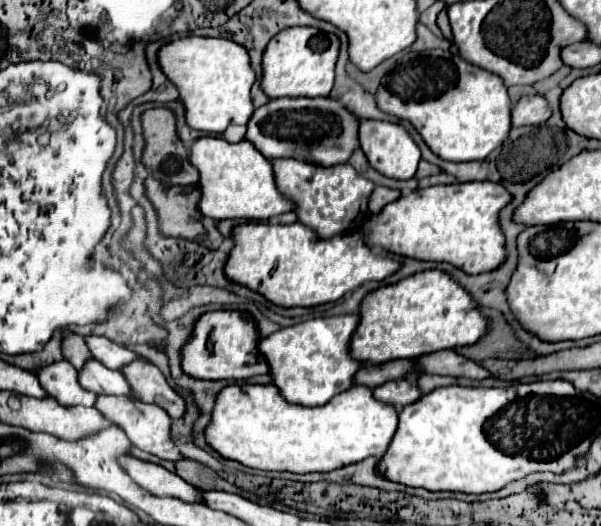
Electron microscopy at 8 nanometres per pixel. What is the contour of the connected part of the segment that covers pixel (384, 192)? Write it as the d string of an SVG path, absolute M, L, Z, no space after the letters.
M377 187L373 193L371 193L371 199L369 199L369 211L373 215L381 213L383 205L391 203L391 201L397 201L401 197L401 191L397 189L389 189L389 187Z

